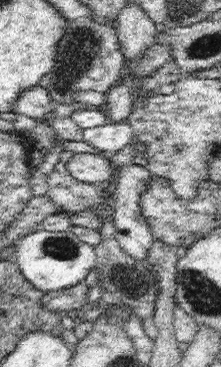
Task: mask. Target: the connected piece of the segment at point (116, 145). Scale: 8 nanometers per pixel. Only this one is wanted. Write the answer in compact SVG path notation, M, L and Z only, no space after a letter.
M109 122L103 126L83 130L84 141L103 152L119 152L133 142L134 130L129 123Z

